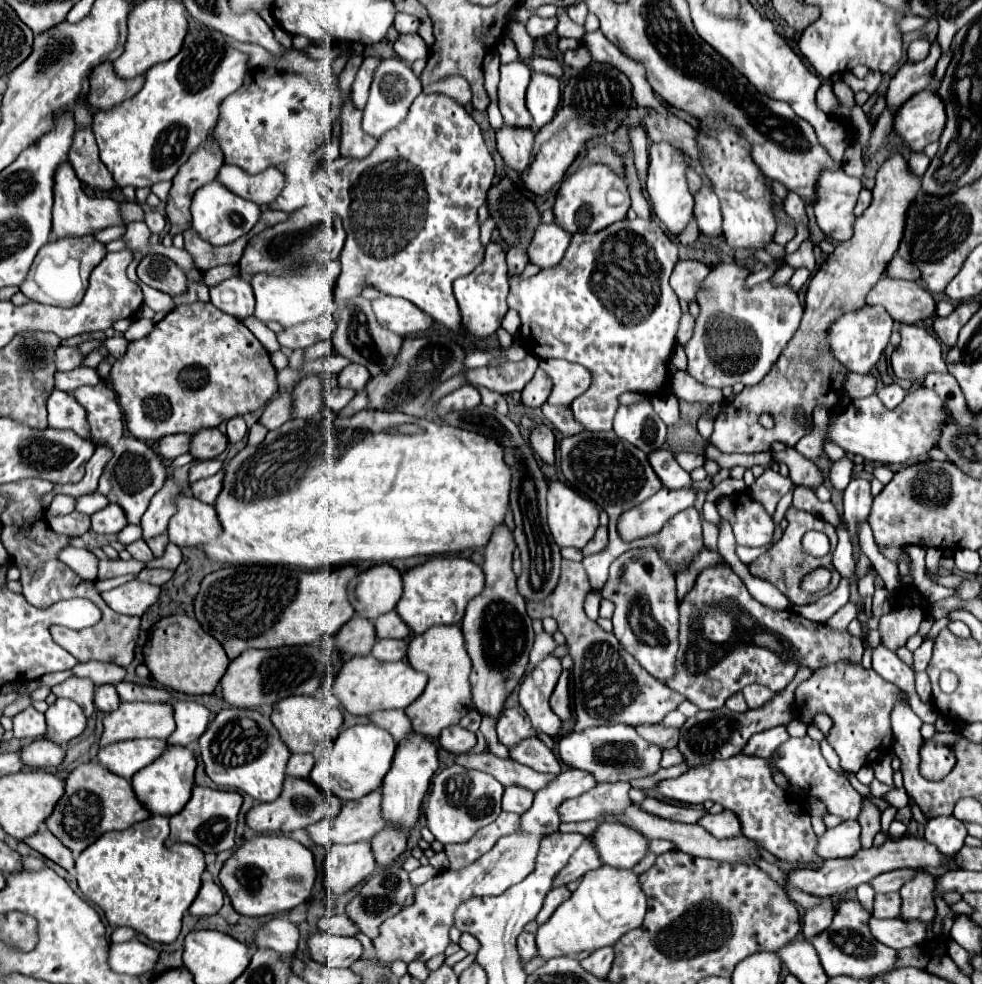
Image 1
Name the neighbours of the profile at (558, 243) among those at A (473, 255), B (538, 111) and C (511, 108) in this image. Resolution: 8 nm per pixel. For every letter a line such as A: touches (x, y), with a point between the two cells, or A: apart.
A: apart
B: apart
C: apart

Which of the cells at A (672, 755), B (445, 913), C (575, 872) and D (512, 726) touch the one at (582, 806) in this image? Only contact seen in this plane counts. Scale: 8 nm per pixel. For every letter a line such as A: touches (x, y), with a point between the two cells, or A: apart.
A: apart
B: touches (569, 798)
C: apart
D: apart

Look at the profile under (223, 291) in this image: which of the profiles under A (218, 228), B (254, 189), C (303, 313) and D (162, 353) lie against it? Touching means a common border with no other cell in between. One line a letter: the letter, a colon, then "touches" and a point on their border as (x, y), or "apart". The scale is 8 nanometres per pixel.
A: apart
B: apart
C: touches (254, 298)
D: touches (224, 312)

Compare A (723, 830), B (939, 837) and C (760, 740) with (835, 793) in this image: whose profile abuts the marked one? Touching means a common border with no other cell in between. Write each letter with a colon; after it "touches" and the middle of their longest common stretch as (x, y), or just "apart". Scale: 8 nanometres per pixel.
A: apart
B: apart
C: touches (777, 748)

